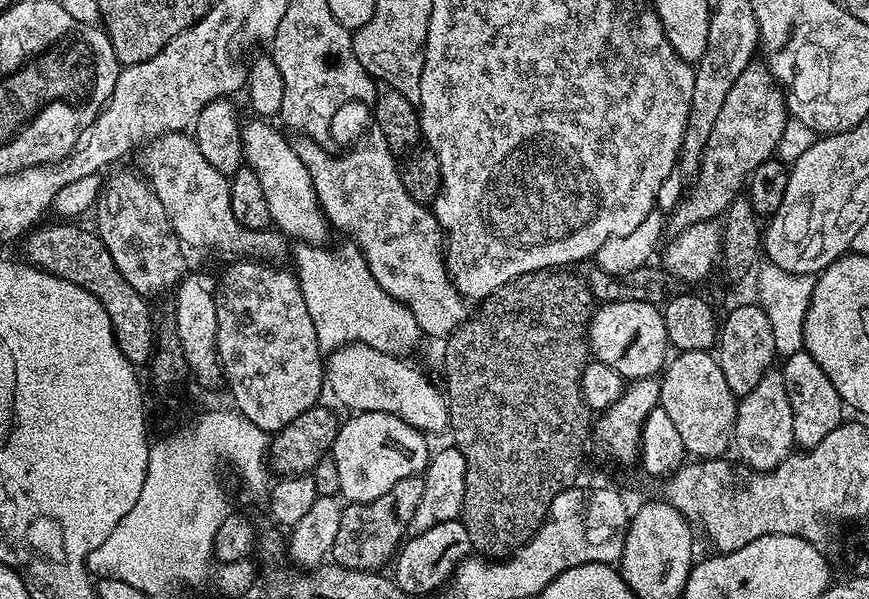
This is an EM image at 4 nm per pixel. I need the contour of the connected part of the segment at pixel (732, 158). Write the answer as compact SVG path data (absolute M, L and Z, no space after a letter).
M753 60L728 91L714 127L701 154L698 171L686 198L672 212L672 232L679 233L698 222L723 217L728 206L743 191L752 172L776 153L790 117L785 106L783 89L774 80L766 64Z

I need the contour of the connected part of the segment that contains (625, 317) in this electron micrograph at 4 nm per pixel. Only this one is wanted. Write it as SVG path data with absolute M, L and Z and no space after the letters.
M647 301L601 303L592 313L587 337L591 355L595 359L601 360L606 366L618 370L618 374L628 382L659 377L670 356L670 345L666 334L663 311L657 305Z

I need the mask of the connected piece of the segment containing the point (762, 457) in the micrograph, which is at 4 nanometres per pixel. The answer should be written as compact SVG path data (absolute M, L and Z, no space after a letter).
M770 370L762 374L762 382L750 390L750 394L739 397L736 406L734 429L734 452L741 461L755 472L769 472L778 467L786 457L793 455L794 414L790 410L790 398L786 394L783 371Z

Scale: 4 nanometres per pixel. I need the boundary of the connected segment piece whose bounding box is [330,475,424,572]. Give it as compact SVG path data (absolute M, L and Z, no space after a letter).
M423 475L402 478L398 486L386 490L382 498L365 504L345 503L341 510L338 536L334 540L330 553L331 559L340 567L359 572L374 572L383 569L383 564L395 557L400 545L409 535L410 518L418 510L424 493Z

